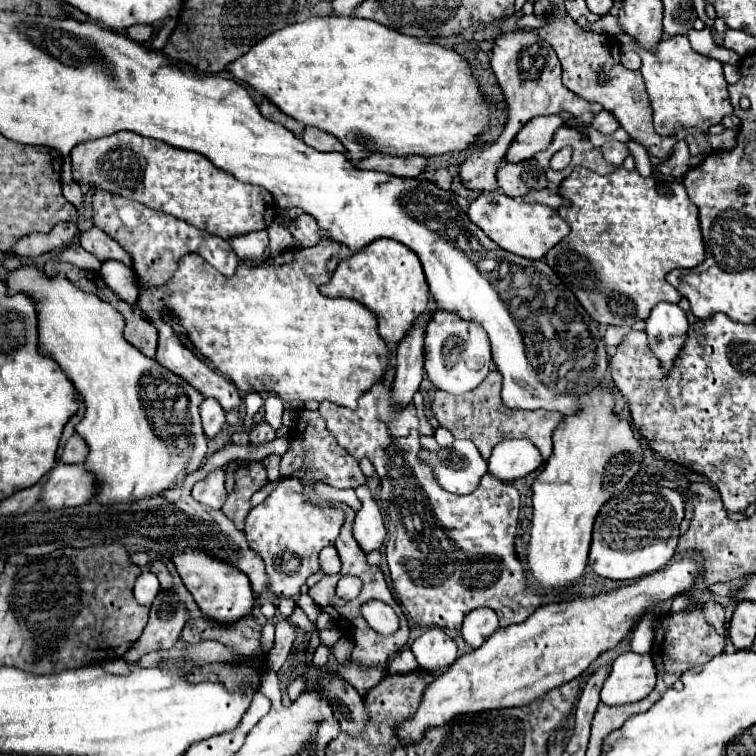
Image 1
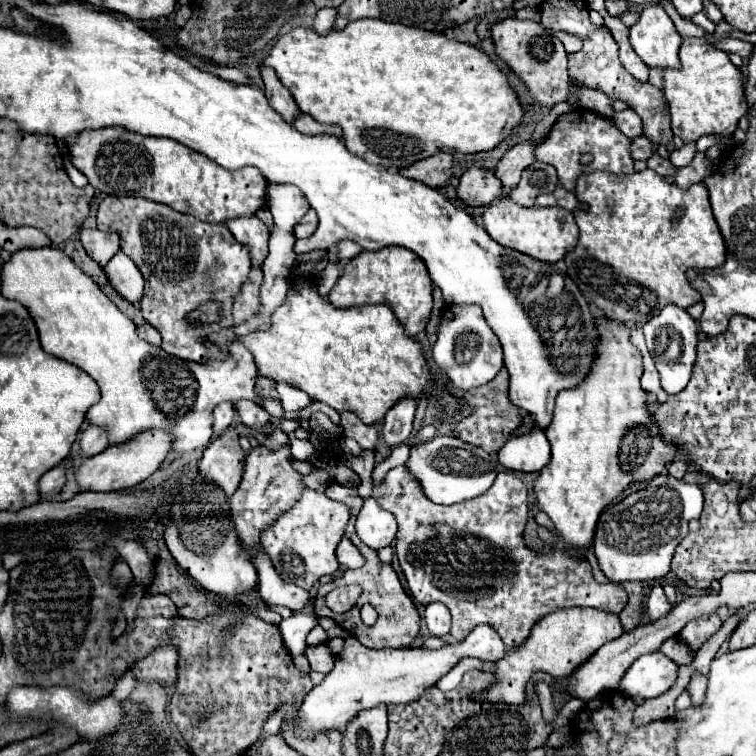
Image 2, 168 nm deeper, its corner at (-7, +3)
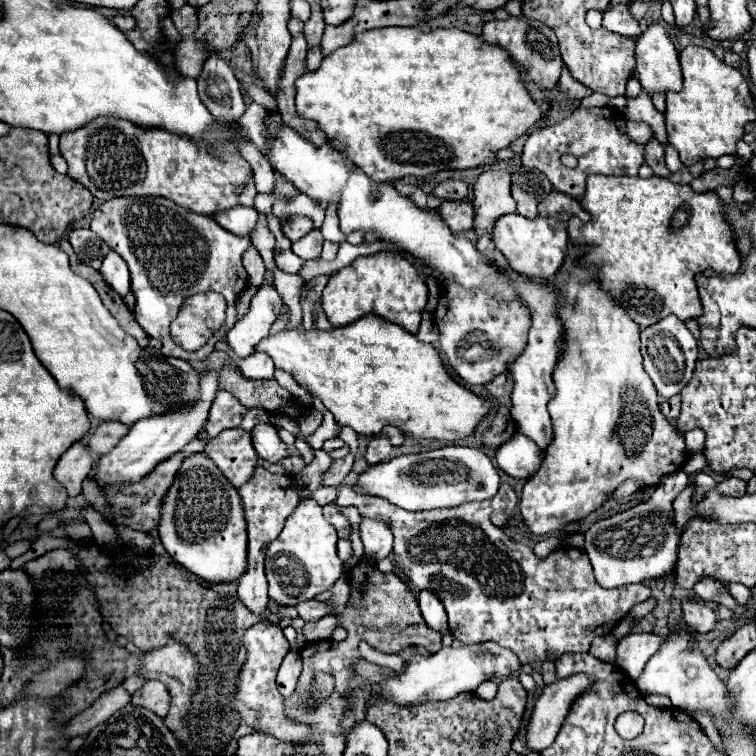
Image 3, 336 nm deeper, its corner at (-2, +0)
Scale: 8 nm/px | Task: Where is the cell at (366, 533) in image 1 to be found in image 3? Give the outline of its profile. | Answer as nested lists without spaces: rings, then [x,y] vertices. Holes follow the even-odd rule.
[[[364,517],[360,523],[360,537],[364,543],[364,555],[370,561],[380,561],[392,553],[392,531],[388,523]]]

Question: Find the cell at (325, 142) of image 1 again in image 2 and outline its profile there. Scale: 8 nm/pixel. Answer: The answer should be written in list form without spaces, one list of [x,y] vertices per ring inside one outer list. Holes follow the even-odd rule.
[[[299,114],[297,122],[293,122],[293,126],[303,132],[303,134],[333,134],[337,138],[341,138],[341,128],[335,124],[319,124],[315,118]]]

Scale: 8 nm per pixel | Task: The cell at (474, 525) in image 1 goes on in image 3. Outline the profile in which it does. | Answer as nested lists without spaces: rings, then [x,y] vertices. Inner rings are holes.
[[[502,483],[498,493],[484,501],[462,503],[450,509],[432,509],[432,511],[404,511],[382,497],[362,495],[354,485],[340,485],[336,503],[340,507],[354,505],[358,507],[362,517],[384,519],[394,533],[394,561],[400,571],[408,577],[410,585],[416,591],[430,589],[442,601],[448,613],[450,633],[460,643],[480,643],[494,641],[510,651],[514,651],[522,665],[546,661],[550,655],[560,657],[564,653],[582,653],[588,651],[594,637],[612,633],[618,621],[632,609],[632,605],[646,601],[652,597],[652,589],[638,585],[624,585],[616,589],[604,589],[594,581],[592,565],[586,553],[562,545],[552,551],[546,559],[538,559],[530,547],[518,545],[508,539],[500,527],[492,523],[494,511],[504,511],[508,515],[514,513],[518,505],[518,497],[508,483]]]

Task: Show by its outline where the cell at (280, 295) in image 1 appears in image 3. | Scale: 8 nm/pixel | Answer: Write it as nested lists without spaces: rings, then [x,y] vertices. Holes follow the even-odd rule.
[[[364,315],[354,323],[348,323],[344,327],[332,327],[328,331],[316,327],[304,329],[304,325],[298,325],[296,329],[282,329],[280,333],[262,339],[256,345],[256,351],[270,355],[276,369],[290,373],[300,387],[304,387],[308,393],[324,403],[324,407],[334,415],[338,425],[348,425],[358,435],[378,435],[382,427],[394,425],[410,437],[452,443],[468,437],[474,431],[476,423],[490,409],[488,401],[476,397],[448,375],[438,357],[438,351],[430,343],[418,341],[416,335],[378,315]]]

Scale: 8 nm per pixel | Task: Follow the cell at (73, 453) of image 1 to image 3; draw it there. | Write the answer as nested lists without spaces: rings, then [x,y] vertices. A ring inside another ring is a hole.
[[[106,421],[106,423],[100,423],[98,429],[88,437],[88,449],[92,455],[100,457],[104,453],[108,453],[120,437],[124,437],[124,433],[128,433],[128,427],[126,425],[120,425],[118,421]]]

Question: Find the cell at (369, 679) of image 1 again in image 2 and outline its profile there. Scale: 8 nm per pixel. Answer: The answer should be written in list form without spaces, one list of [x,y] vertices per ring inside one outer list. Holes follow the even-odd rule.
[[[483,624],[477,626],[465,640],[457,644],[447,644],[441,650],[427,648],[383,648],[373,650],[363,646],[355,636],[345,638],[345,648],[337,654],[337,662],[333,672],[325,676],[321,684],[317,684],[303,700],[299,708],[299,718],[295,720],[295,734],[309,738],[319,732],[339,730],[345,732],[345,724],[361,710],[373,708],[379,704],[409,704],[421,698],[421,694],[435,686],[449,670],[453,670],[463,658],[479,658],[483,662],[497,662],[505,656],[507,648],[501,642],[499,634]]]

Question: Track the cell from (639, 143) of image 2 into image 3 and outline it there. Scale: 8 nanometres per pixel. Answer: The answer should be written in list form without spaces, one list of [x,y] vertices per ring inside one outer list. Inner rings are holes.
[[[650,139],[644,145],[644,163],[648,167],[652,167],[652,171],[660,177],[668,177],[668,173],[670,173],[664,165],[664,147],[656,139]]]

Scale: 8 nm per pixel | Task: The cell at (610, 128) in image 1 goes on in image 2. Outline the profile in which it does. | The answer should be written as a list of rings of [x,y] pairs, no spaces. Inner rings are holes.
[[[627,108],[623,112],[615,112],[613,116],[613,122],[617,124],[617,128],[627,136],[627,138],[637,138],[643,134],[643,124],[641,124],[641,118],[635,110]]]

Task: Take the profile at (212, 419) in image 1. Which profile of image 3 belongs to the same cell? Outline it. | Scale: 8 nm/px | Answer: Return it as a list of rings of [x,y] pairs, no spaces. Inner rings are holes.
[[[218,391],[216,399],[210,407],[210,417],[206,421],[206,433],[208,437],[216,437],[224,429],[232,429],[240,425],[242,415],[246,413],[246,407],[242,407],[236,397],[228,391]]]

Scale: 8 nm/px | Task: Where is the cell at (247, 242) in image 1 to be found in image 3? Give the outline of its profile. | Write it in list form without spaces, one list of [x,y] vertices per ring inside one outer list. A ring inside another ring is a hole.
[[[238,205],[236,209],[228,209],[224,213],[216,213],[214,219],[230,233],[240,235],[240,237],[250,237],[254,227],[256,227],[256,219],[258,213],[254,207],[242,207]]]

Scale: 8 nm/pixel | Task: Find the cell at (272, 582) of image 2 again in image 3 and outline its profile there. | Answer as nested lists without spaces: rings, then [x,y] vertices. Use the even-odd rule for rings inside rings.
[[[340,583],[334,587],[334,595],[328,599],[328,601],[318,601],[318,599],[308,599],[308,601],[302,601],[296,605],[296,611],[298,615],[304,619],[304,621],[310,621],[310,619],[320,619],[324,615],[332,615],[332,613],[338,613],[340,607],[344,607],[344,603],[348,601],[350,595],[350,587],[348,583]]]

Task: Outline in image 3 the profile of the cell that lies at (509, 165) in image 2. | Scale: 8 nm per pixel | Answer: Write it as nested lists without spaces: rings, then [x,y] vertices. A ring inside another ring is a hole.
[[[484,171],[474,185],[474,229],[480,235],[490,235],[496,217],[516,211],[516,201],[510,193],[510,171]]]

